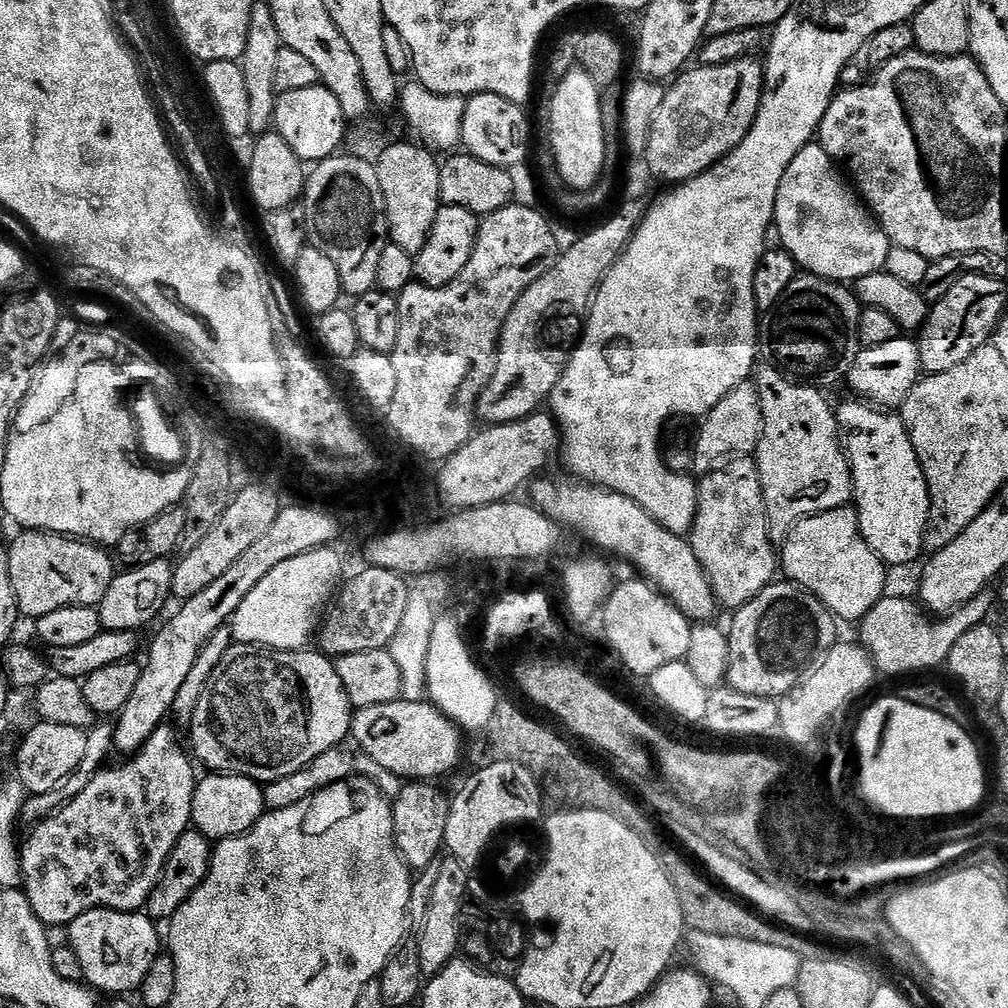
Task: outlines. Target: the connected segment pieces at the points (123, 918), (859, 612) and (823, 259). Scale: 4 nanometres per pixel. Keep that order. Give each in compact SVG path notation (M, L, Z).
M108 912L105 917L105 920L89 919L84 922L89 924L81 923L75 929L76 937L70 940L82 968L83 983L97 993L109 992L112 996L123 992L139 993L148 975L157 967L162 936L156 933L157 925L147 915Z
M851 507L821 512L819 516L805 516L803 520L797 520L791 525L786 535L788 537L784 540L784 552L782 548L778 556L779 567L798 587L817 596L812 598L819 601L837 621L860 622L886 596L886 566L858 535L858 521Z
M800 153L800 158L788 167L778 190L774 232L780 235L779 247L788 253L797 269L805 268L820 280L861 282L885 271L890 255L888 237L873 223L849 185L830 172L829 161L812 160L810 153Z

